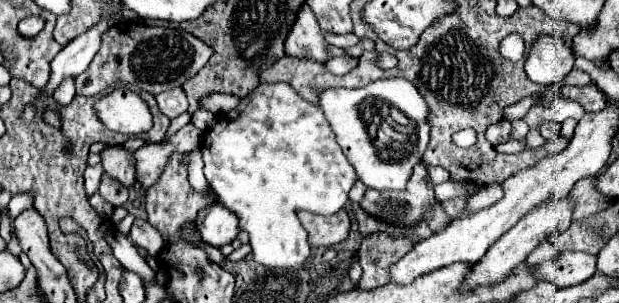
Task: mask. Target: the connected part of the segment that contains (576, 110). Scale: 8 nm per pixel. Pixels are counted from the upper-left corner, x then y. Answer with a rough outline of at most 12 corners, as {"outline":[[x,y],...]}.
{"outline":[[559,93],[541,97],[525,115],[527,147],[545,143],[541,121],[581,119],[583,109]]}

